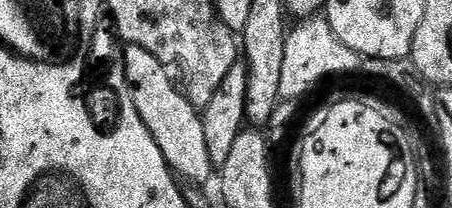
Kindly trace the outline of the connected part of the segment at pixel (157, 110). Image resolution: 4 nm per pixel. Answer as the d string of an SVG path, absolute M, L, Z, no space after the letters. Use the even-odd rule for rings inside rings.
M124 45L122 60L126 71L126 83L130 87L130 99L134 107L138 107L138 115L142 115L142 123L146 123L146 131L154 135L154 143L158 143L158 151L166 159L177 178L196 187L204 187L208 180L213 180L214 166L210 159L210 150L206 147L206 139L202 132L201 110L180 94L176 84L166 75L166 67L158 63L150 51L142 51L137 45Z

